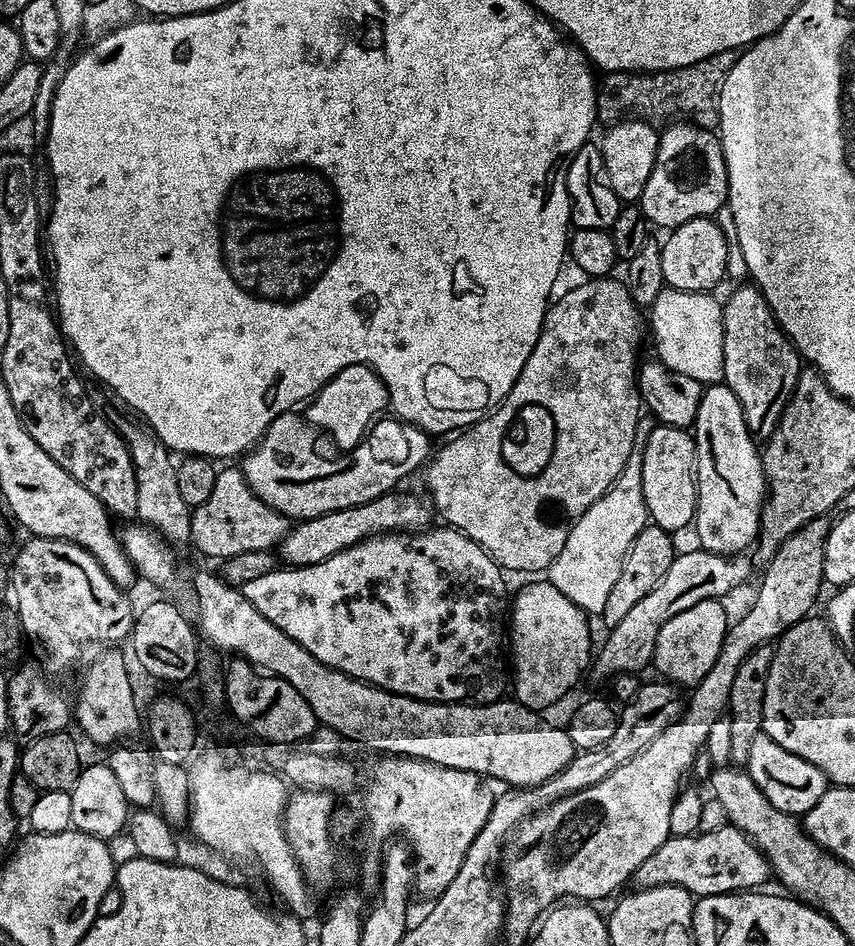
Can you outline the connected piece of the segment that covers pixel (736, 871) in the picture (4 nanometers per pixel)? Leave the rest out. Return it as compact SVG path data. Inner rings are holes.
M731 826L701 830L690 836L669 836L642 866L634 877L637 889L658 886L682 886L696 898L715 898L727 892L756 890L770 880L768 860L742 830Z

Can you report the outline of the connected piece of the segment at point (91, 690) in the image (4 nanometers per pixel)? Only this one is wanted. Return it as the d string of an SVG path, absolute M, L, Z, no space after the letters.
M104 650L89 666L80 680L80 689L74 692L74 720L96 744L115 746L127 741L142 728L142 712L136 709L136 692L132 689L132 676L120 650Z

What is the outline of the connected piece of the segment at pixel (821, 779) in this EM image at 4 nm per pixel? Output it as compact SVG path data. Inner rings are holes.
M763 734L754 738L754 743L750 745L746 770L750 778L754 778L758 790L770 798L770 806L778 806L778 810L783 812L803 814L810 811L830 787L826 774L822 774L818 766L806 762L806 758L798 758L798 754L790 754L790 750L782 750L774 738Z

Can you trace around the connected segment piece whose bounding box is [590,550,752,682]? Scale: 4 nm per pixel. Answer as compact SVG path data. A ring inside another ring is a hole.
M681 551L676 555L662 582L658 582L646 598L641 598L623 616L622 622L618 622L618 626L607 629L604 649L600 653L597 651L591 661L590 676L592 672L594 679L608 682L627 672L643 673L643 668L652 664L661 626L670 622L674 614L682 614L682 610L690 610L690 606L698 606L698 602L720 600L727 592L742 587L752 576L752 564L747 560L747 555L719 556L713 552L695 551Z

